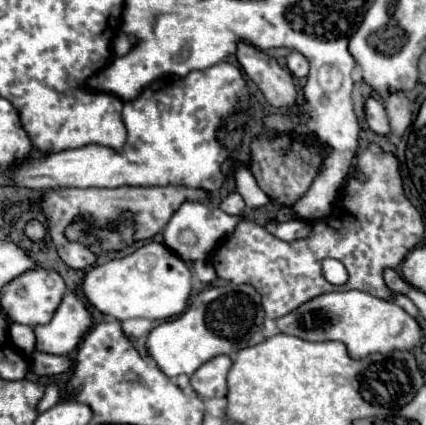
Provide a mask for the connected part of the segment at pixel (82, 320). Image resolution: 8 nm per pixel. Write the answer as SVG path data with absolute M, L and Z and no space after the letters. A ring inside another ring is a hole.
M65 293L63 303L55 311L53 319L45 325L37 325L37 351L51 355L69 355L83 335L93 327L93 317L85 303L75 293Z

